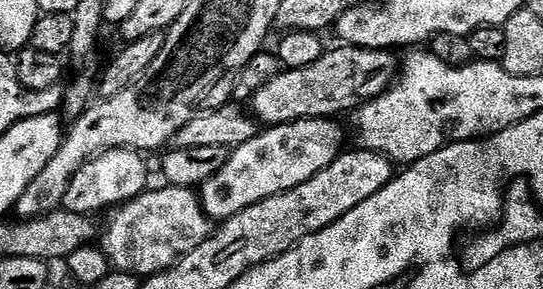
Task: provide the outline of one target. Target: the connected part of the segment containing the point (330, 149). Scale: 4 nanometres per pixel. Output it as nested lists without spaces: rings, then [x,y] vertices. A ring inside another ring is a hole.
[[[306,118],[260,129],[253,140],[234,147],[225,168],[203,183],[204,209],[212,219],[226,220],[261,200],[269,200],[269,196],[289,192],[289,188],[313,180],[317,172],[329,168],[344,153],[343,130],[337,123],[330,118]]]

